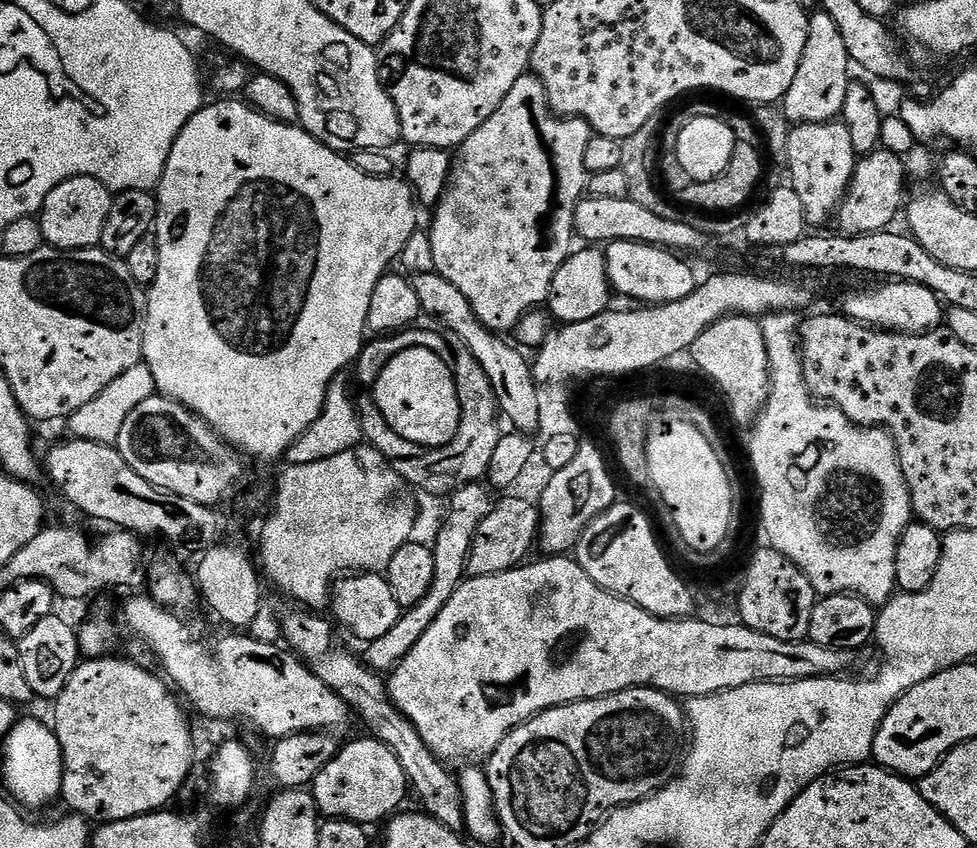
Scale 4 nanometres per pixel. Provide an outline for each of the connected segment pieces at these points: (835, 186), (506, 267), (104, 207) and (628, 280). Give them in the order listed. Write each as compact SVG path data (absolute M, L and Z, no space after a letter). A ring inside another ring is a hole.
M843 122L797 124L792 128L790 162L786 172L792 175L790 186L798 198L802 198L802 210L806 210L806 218L813 229L823 229L827 225L824 223L837 215L852 184L857 159L854 142L850 142L850 130Z
M525 74L522 78L518 78L518 82L514 82L514 90L506 94L502 106L498 106L498 110L494 110L494 114L490 114L490 118L486 118L486 122L482 122L482 126L478 126L478 130L474 130L474 134L470 134L470 138L466 138L466 142L461 144L455 153L452 170L448 173L448 185L444 187L440 203L435 207L436 214L432 218L432 228L429 227L427 233L430 247L434 250L435 272L446 278L446 282L458 286L462 294L466 294L470 306L474 306L474 314L478 314L478 318L491 332L511 333L519 326L523 316L547 305L554 276L574 251L572 240L574 241L576 230L576 211L585 195L586 177L589 175L586 170L586 142L590 142L592 135L594 135L592 127L586 121L557 116L548 105L548 95L539 78Z
M85 176L70 178L50 190L38 213L45 245L60 248L63 252L97 247L102 238L102 226L106 226L106 214L110 214L112 198L113 193L102 186L102 182Z
M616 240L607 245L604 255L611 287L617 293L619 291L630 298L640 300L636 302L657 304L681 301L698 287L698 279L696 280L691 266L683 261L683 257L670 250L656 248L651 244Z

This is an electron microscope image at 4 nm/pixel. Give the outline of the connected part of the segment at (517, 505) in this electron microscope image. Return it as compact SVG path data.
M508 494L505 500L497 499L493 503L490 514L482 518L478 526L478 534L474 534L474 542L470 546L468 559L469 577L502 574L511 568L519 568L529 559L528 556L538 544L540 535L540 510L535 503L523 500L520 496Z

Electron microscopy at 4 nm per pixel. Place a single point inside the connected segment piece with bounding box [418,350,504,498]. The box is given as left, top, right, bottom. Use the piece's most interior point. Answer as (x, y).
(465, 460)

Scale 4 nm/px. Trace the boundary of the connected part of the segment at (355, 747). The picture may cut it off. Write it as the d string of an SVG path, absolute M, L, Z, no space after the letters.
M373 738L356 740L337 751L333 760L316 775L310 785L312 797L316 799L316 806L325 817L334 820L353 820L355 824L371 826L381 820L387 821L401 807L404 795L409 795L410 787L408 778L403 772L402 763L382 741Z

